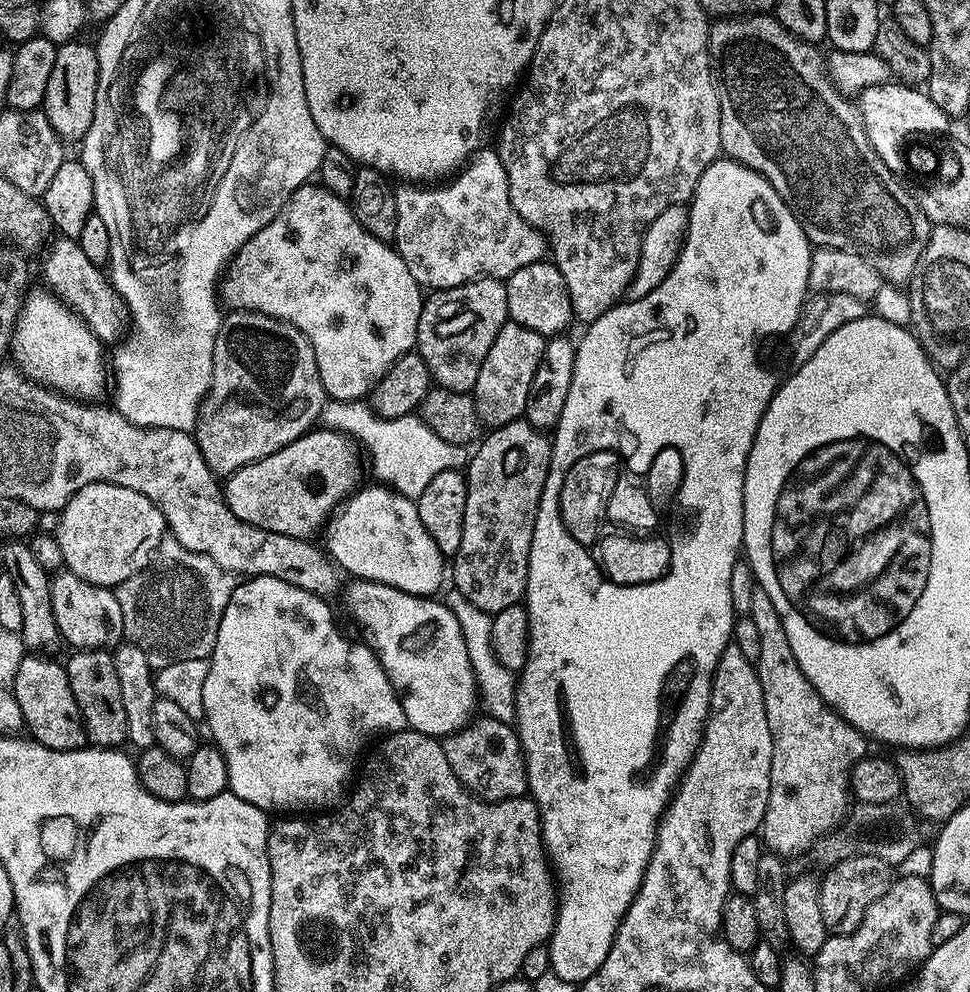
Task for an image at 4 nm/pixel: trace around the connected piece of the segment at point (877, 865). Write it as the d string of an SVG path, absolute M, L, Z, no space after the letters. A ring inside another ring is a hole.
M858 856L846 858L833 867L827 869L828 873L823 876L820 883L820 905L822 906L822 920L826 922L829 933L833 936L845 936L854 930L858 930L858 926L862 922L862 908L869 908L874 902L878 902L878 898L882 898L882 894L886 894L892 886L894 879L893 865L887 863L880 857L874 856Z

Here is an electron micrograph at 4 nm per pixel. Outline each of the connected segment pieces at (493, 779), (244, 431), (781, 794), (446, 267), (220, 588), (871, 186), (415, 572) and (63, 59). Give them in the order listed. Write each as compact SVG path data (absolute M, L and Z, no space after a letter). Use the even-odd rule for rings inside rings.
M491 718L473 719L458 732L453 732L451 736L443 737L442 743L446 762L450 762L450 770L462 782L462 786L467 788L472 795L479 800L486 800L493 804L499 800L513 800L528 792L528 767L524 761L524 748L520 744L520 733L516 731L512 724L503 724Z
M232 310L221 319L218 338L214 342L214 358L212 359L212 379L210 381L212 389L206 392L206 399L198 412L198 423L194 429L196 443L200 445L200 452L204 455L204 461L207 462L208 468L217 477L227 478L232 475L238 468L243 468L246 464L253 464L256 460L266 458L282 446L294 442L303 436L305 432L313 427L312 423L320 420L320 412L324 409L326 403L326 393L322 386L322 378L318 374L318 362L314 358L314 350L310 342L303 334L298 331L292 324L287 324L285 320L279 320L273 316L267 316L261 312L246 312L243 310ZM232 392L237 392L240 396L248 396L252 404L232 404Z
M759 586L754 590L754 610L750 619L754 622L754 626L758 626L758 634L762 634L762 651L755 660L756 673L762 682L762 694L764 695L764 705L766 706L766 714L770 722L770 734L772 735L772 761L770 762L770 798L766 806L766 814L764 815L764 823L762 825L762 840L772 852L783 858L799 857L801 854L807 853L814 844L825 833L831 832L837 825L845 819L846 813L849 811L850 803L850 777L852 775L852 767L860 760L865 759L869 755L869 741L854 726L850 726L843 718L841 718L830 705L821 698L818 690L814 690L814 686L806 678L806 674L802 674L802 666L798 666L798 658L794 658L794 650L790 650L790 638L786 638L786 630L782 626L782 618L778 614L778 610L774 610L774 602L770 602L770 594L766 594L766 590L762 590Z
M484 146L473 152L467 163L452 178L449 184L436 182L431 186L417 186L408 182L405 183L405 188L395 189L398 226L394 247L402 262L406 262L406 270L414 274L421 289L453 288L468 280L478 280L482 276L507 281L509 276L522 270L522 266L530 266L536 260L545 259L546 241L543 235L538 229L531 228L516 213L510 202L508 175L495 147Z
M165 535L150 567L126 578L126 582L116 585L114 589L118 606L122 606L124 636L142 650L149 666L154 670L165 668L174 662L186 662L190 658L208 660L218 638L222 614L232 601L232 591L228 589L228 579L232 575L233 573L222 570L222 566L218 566L206 554L186 550L186 546L179 544L172 535Z
M772 14L735 15L713 19L708 29L708 55L712 57L714 76L718 81L720 93L720 147L727 159L737 160L739 164L746 165L762 178L766 178L766 182L770 182L770 186L774 186L774 190L780 195L782 202L786 202L786 206L798 218L806 238L813 246L846 248L850 252L859 252L880 271L880 275L885 281L896 286L903 285L915 270L918 258L926 246L934 225L928 219L927 212L921 208L919 199L915 195L911 196L900 185L901 177L892 173L886 166L886 162L882 162L882 158L878 158L874 146L870 144L868 131L860 116L859 107L849 97L843 96L832 83L828 65L822 52L820 56L820 50L817 45L807 44L805 40L799 40L794 34L790 34Z
M387 486L375 487L364 488L361 492L353 491L329 515L322 528L325 544L323 547L327 555L337 569L345 573L348 571L349 577L394 586L398 590L415 596L435 597L444 576L446 580L446 557L438 550L438 546L434 546L434 538L430 538L426 526L422 526L422 518L418 518L415 499L403 496L400 492L394 492Z
M69 42L57 47L54 58L54 70L50 73L50 83L46 86L46 98L42 105L44 117L54 126L54 130L60 135L61 141L83 141L84 135L90 130L90 122L94 122L95 99L98 91L98 54L91 43Z

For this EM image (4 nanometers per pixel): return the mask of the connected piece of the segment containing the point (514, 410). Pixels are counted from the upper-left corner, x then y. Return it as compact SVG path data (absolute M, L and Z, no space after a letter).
M509 322L498 330L498 338L494 338L494 346L490 346L482 362L482 370L478 370L478 382L474 389L476 409L489 429L501 428L523 417L530 382L534 382L534 370L538 370L538 362L542 362L545 343L543 334L521 324Z

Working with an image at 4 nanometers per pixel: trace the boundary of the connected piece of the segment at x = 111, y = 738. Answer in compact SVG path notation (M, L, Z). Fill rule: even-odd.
M79 649L65 661L70 688L84 720L89 743L93 747L119 747L127 741L127 714L122 705L120 683L112 654L107 649Z

